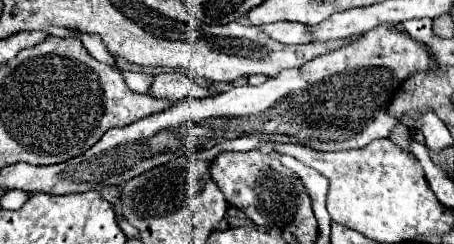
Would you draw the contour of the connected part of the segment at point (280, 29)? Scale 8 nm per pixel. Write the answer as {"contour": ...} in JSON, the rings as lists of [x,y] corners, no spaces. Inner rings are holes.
{"contour":[[[272,23],[272,25],[262,25],[260,29],[264,29],[264,33],[268,33],[272,39],[286,43],[286,45],[298,45],[298,43],[310,43],[310,35],[308,35],[308,25],[300,25],[300,23]]]}

